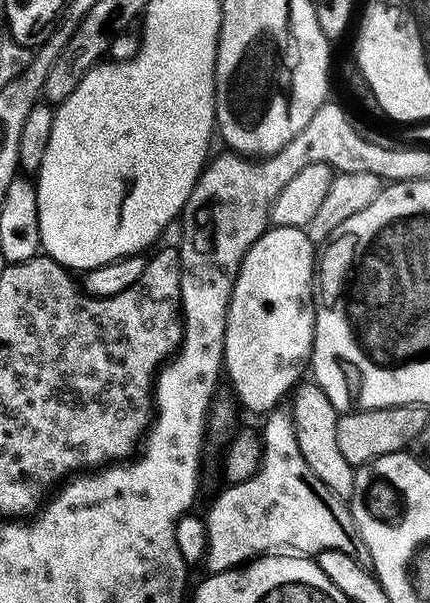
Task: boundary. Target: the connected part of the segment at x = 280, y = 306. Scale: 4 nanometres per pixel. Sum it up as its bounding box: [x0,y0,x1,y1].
[223,226,317,412]

